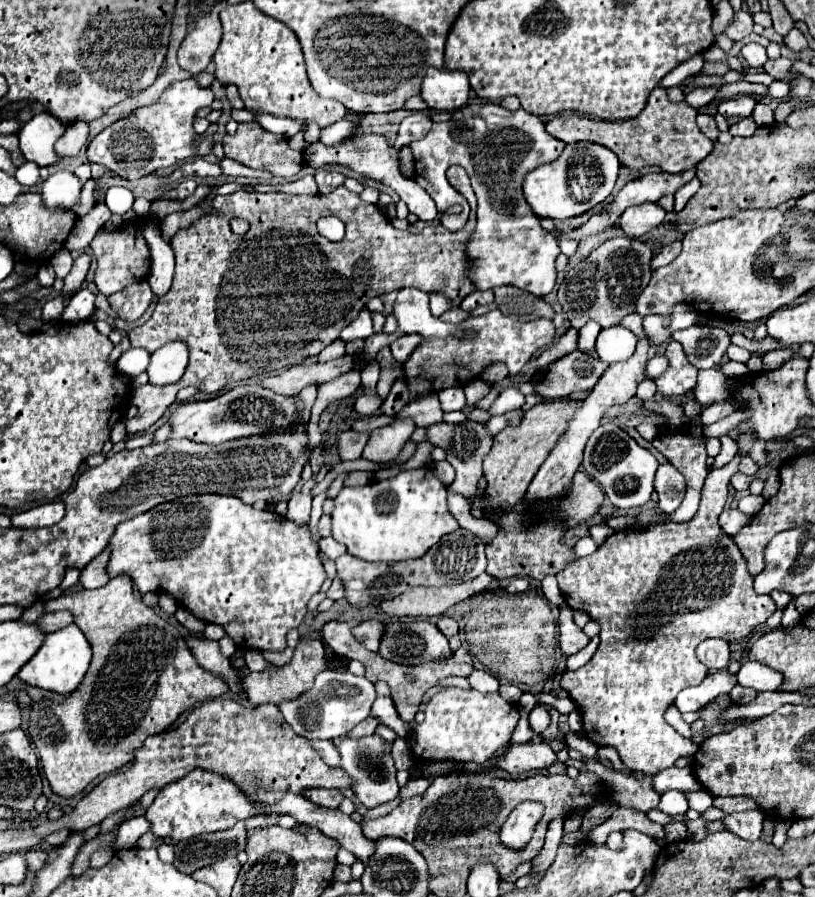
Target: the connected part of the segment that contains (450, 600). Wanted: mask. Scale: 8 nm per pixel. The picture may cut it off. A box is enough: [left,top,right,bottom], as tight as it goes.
[378,573,496,617]

